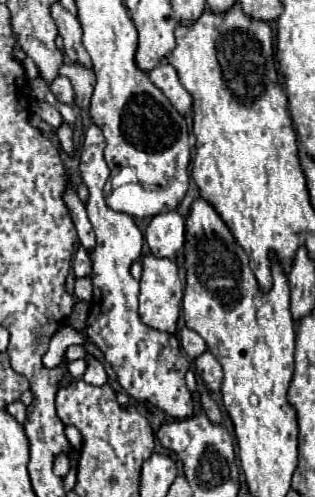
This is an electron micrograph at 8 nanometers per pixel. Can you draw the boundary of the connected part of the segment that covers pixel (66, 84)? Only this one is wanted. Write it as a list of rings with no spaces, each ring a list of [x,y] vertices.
[[[57,76],[53,82],[51,82],[51,92],[55,94],[55,98],[67,106],[73,106],[73,88],[71,88],[71,82],[69,78],[65,76]]]

